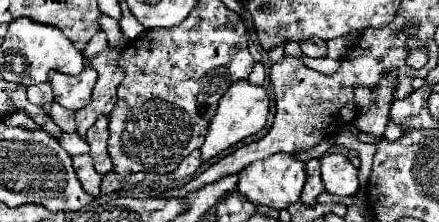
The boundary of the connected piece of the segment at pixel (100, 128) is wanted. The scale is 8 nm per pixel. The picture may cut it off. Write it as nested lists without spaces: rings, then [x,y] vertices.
[[[99,116],[95,120],[95,124],[87,130],[87,142],[91,146],[91,156],[93,156],[93,162],[95,162],[95,170],[105,174],[105,172],[111,172],[111,158],[107,154],[107,138],[109,138],[109,130],[107,130],[107,122],[109,122],[109,116]]]

